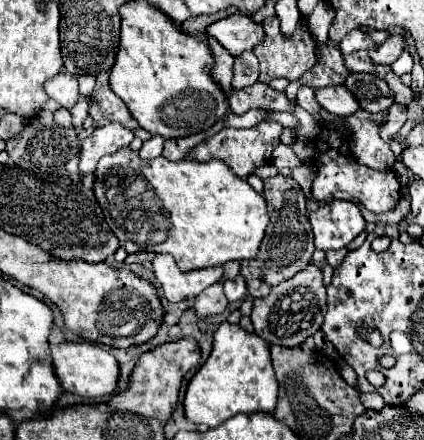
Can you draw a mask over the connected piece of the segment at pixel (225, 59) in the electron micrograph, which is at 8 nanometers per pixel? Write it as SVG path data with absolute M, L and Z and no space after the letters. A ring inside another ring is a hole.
M206 34L206 38L208 38L208 46L212 50L212 56L214 56L212 76L222 86L222 90L226 94L230 94L230 90L232 90L232 86L230 86L230 82L232 82L232 60L234 58L226 52L226 48L222 48L222 44L218 44L218 40L210 38L208 34Z

